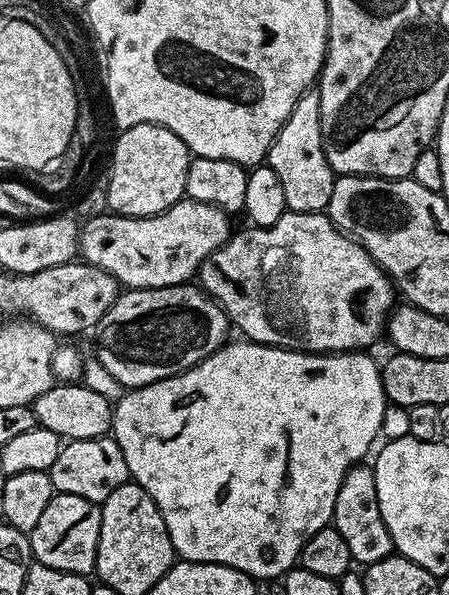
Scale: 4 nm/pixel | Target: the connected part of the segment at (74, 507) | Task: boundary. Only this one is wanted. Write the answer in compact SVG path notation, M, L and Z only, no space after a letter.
M54 492L51 503L43 510L43 519L28 534L27 545L33 548L32 560L64 573L89 575L97 568L97 544L101 510L98 502L88 501L79 495Z

